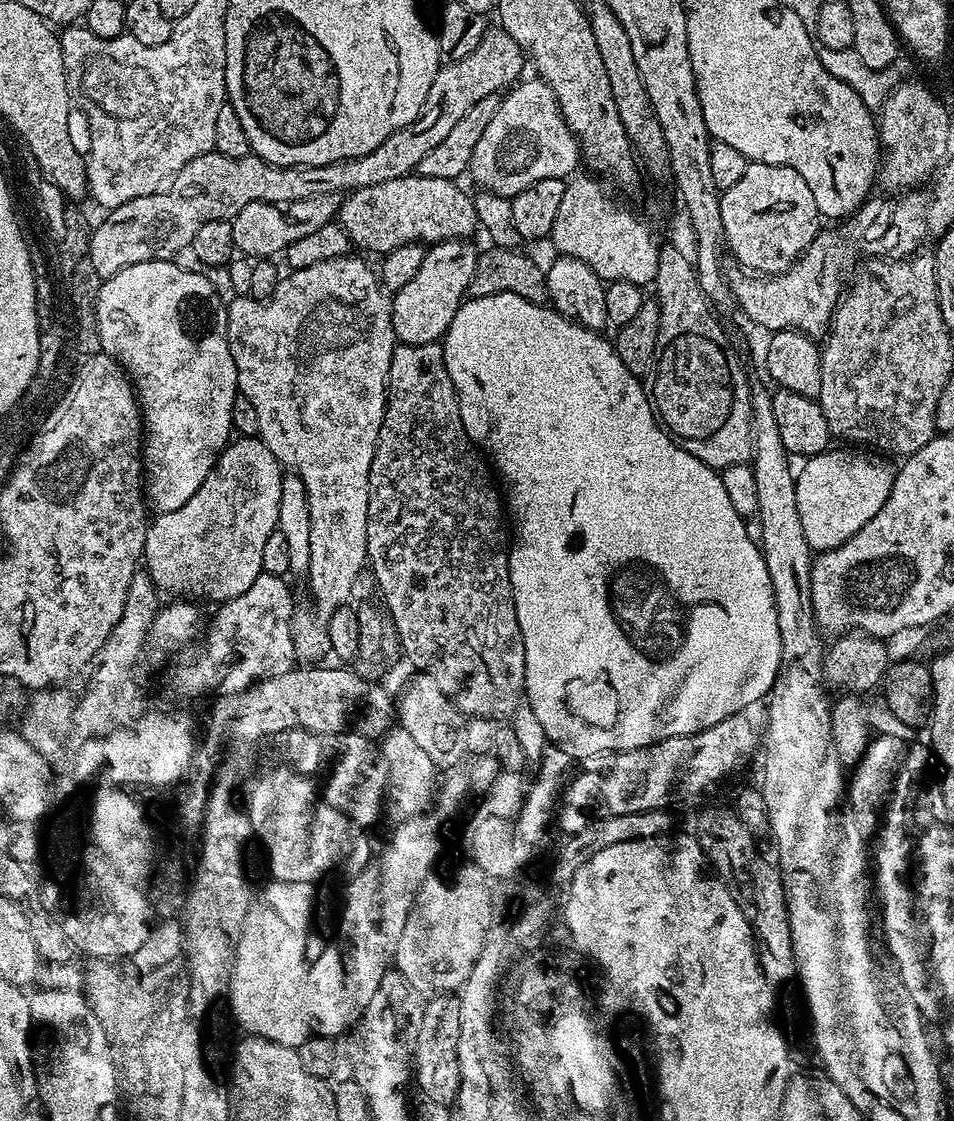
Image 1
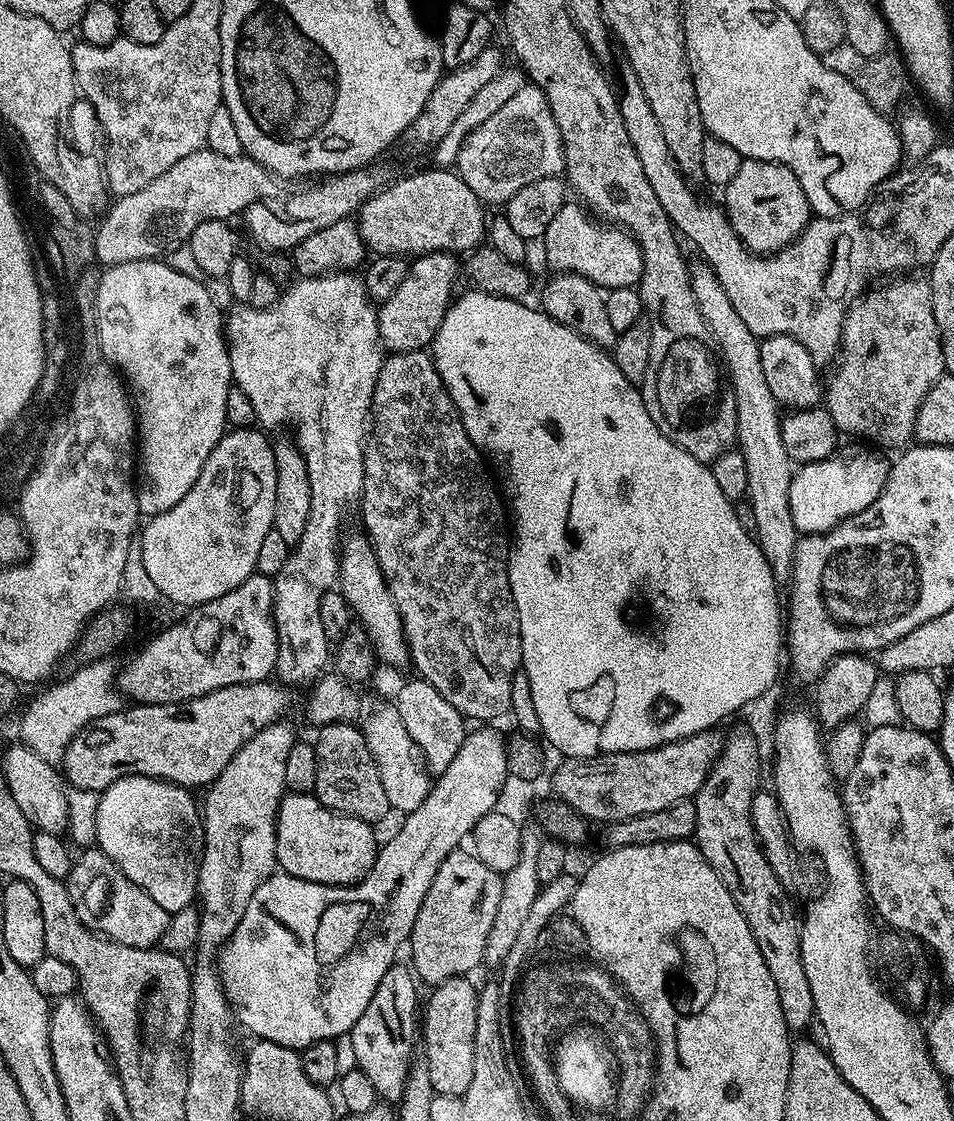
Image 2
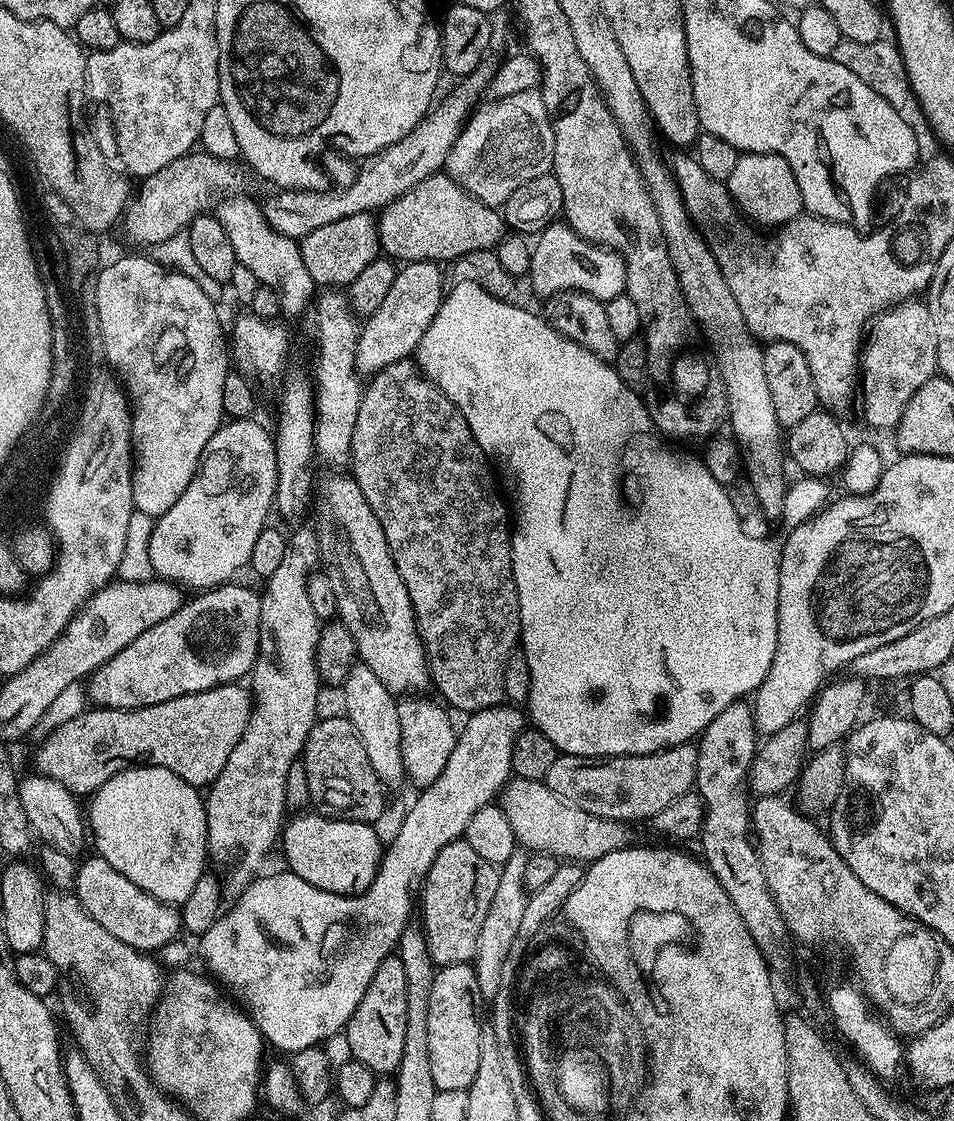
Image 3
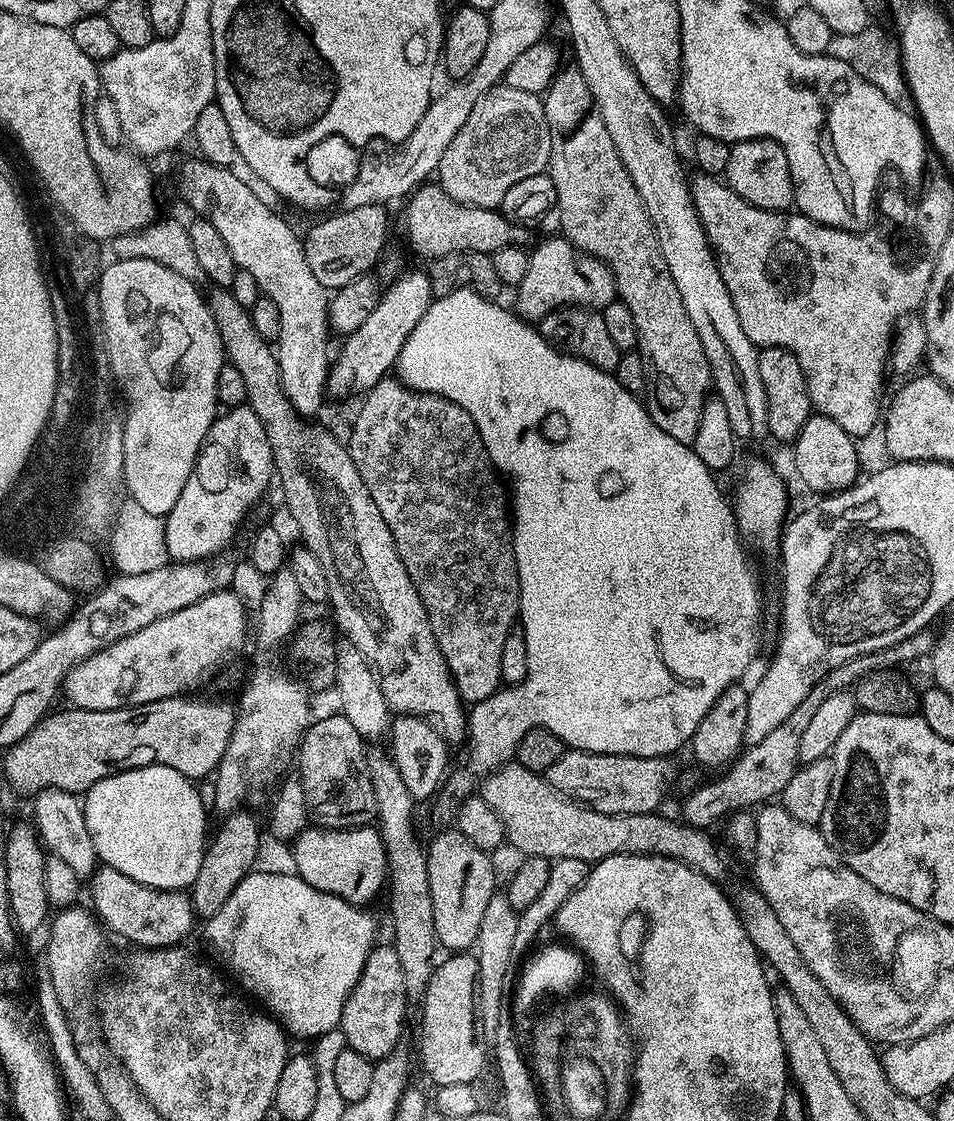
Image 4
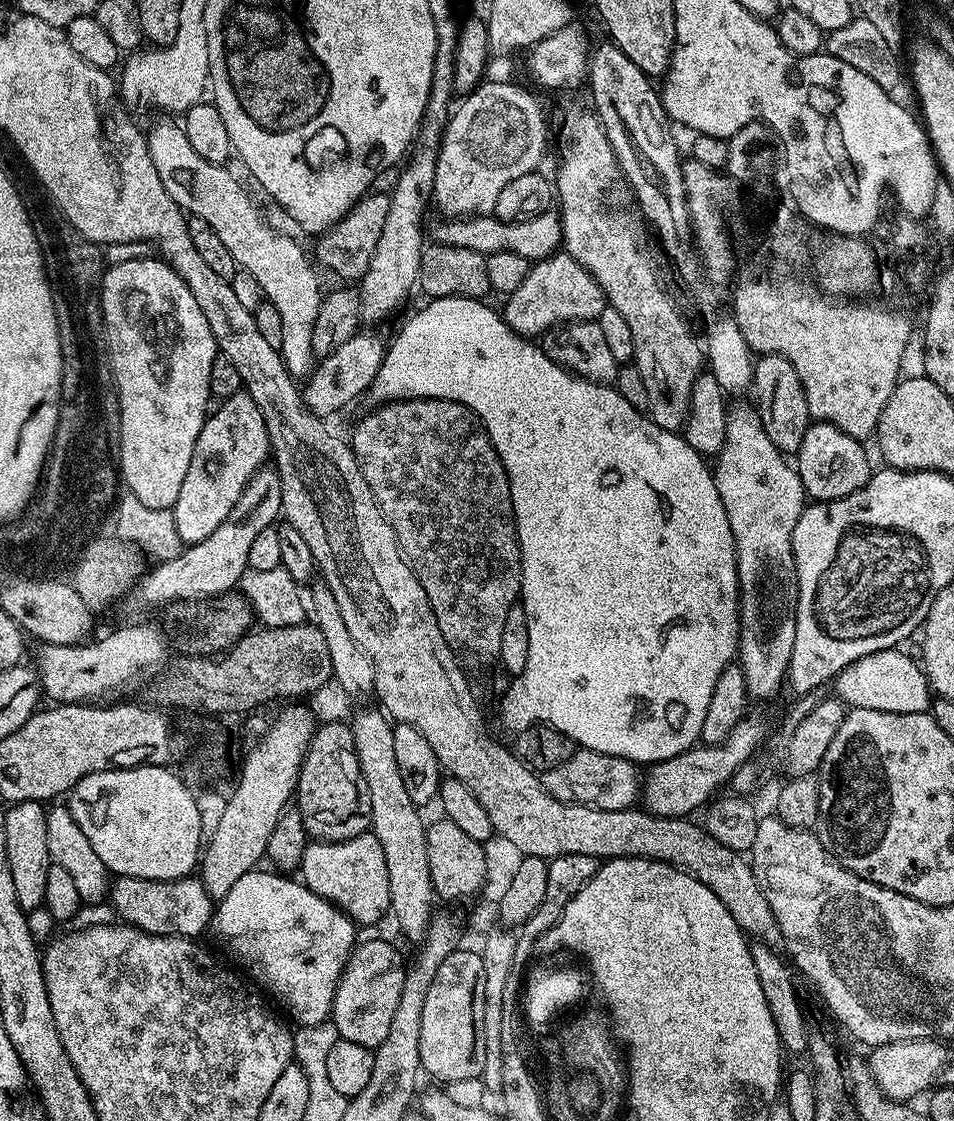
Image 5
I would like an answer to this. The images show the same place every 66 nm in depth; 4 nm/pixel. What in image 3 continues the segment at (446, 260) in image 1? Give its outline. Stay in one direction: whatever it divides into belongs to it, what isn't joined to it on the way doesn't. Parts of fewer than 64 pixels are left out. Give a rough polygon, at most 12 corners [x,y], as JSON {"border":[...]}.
{"border":[[405,263],[363,321],[356,370],[407,360],[446,295],[439,263]]}

